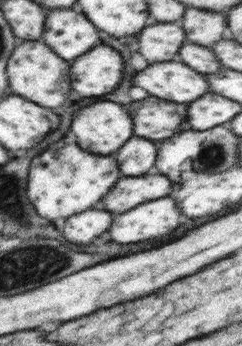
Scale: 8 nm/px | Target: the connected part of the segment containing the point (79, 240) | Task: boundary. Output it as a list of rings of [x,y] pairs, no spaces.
[[[88,210],[88,214],[81,212],[66,218],[64,223],[64,238],[74,244],[90,244],[94,238],[104,234],[110,226],[112,226],[112,216],[108,212],[104,212],[104,210]]]

